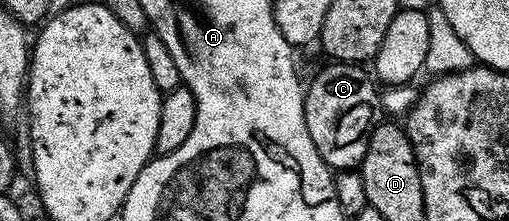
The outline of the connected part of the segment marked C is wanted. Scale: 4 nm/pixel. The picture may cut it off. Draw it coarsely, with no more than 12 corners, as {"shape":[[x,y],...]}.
{"shape":[[367,67],[306,84],[306,130],[333,170],[359,169],[382,116]]}

